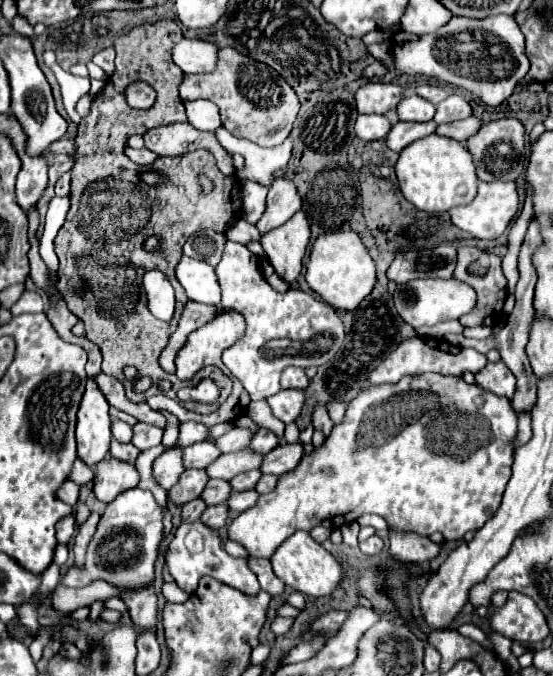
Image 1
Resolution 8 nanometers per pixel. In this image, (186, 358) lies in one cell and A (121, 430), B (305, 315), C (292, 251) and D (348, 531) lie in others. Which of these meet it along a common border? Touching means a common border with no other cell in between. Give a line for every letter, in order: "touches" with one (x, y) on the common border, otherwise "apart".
A: apart
B: touches (238, 340)
C: apart
D: apart

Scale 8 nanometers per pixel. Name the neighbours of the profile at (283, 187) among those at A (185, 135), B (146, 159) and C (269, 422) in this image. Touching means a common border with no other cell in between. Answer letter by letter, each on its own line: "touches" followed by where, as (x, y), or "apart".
A: apart
B: apart
C: apart

